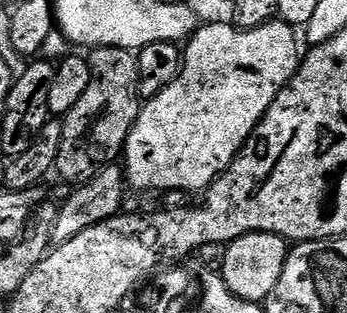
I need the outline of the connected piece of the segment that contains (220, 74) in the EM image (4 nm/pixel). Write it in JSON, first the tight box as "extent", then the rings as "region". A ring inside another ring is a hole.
{"extent":[121,21,301,192],"region":[[[276,21],[266,23],[257,29],[242,31],[240,27],[235,26],[234,22],[211,23],[208,27],[200,26],[195,34],[186,40],[185,50],[182,52],[182,67],[175,80],[172,81],[163,91],[157,93],[152,99],[146,100],[140,106],[139,116],[133,125],[133,129],[127,138],[127,145],[123,148],[121,156],[125,164],[125,174],[128,184],[139,191],[199,191],[206,192],[207,188],[227,170],[239,156],[239,150],[247,143],[247,139],[255,131],[255,127],[262,121],[267,110],[273,105],[273,101],[283,91],[283,86],[297,73],[301,62],[301,50],[299,51],[299,39],[295,36],[295,31],[287,23]]]}

